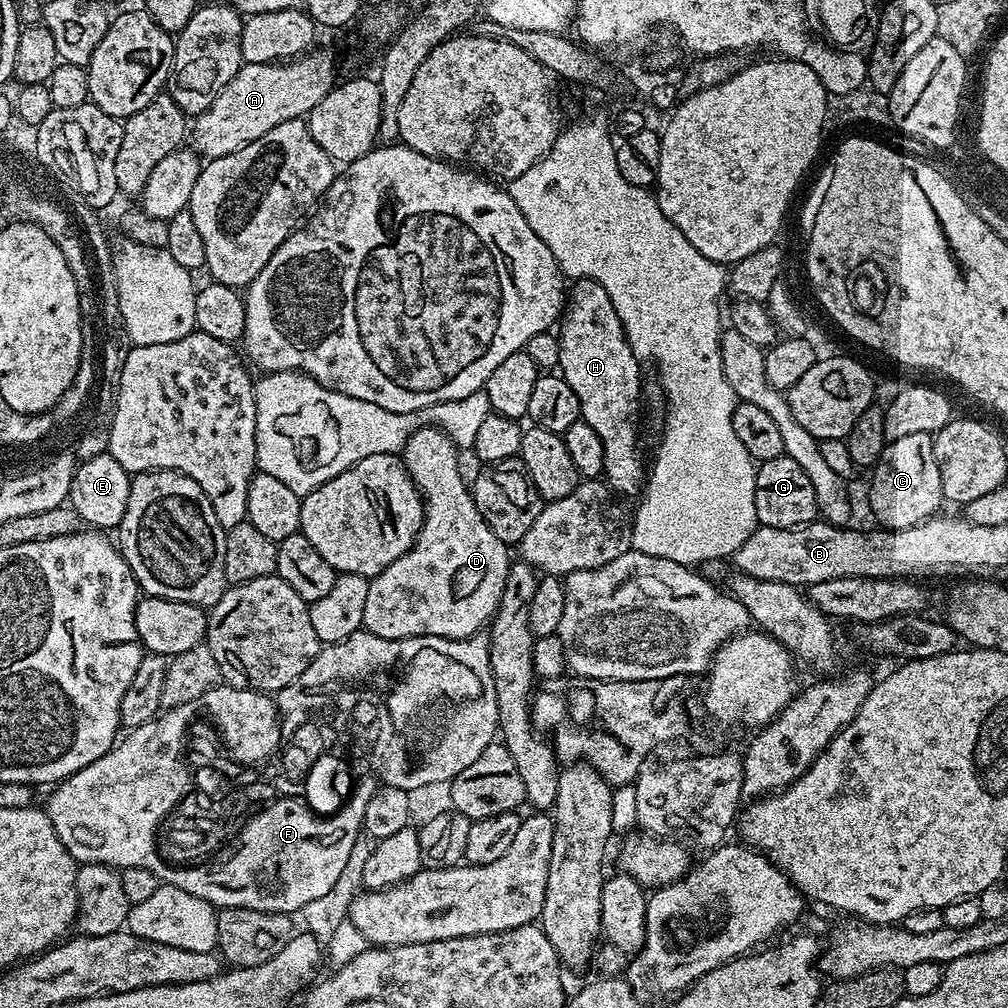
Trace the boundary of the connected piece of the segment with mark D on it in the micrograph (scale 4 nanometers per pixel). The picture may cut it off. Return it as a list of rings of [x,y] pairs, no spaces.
[[[422,426],[406,442],[402,453],[404,469],[416,483],[424,502],[424,524],[412,549],[390,562],[382,574],[371,577],[366,590],[366,614],[363,631],[378,638],[400,641],[411,636],[441,636],[461,640],[475,636],[495,616],[506,586],[510,567],[509,545],[503,544],[476,509],[469,485],[460,473],[456,444],[435,426]]]

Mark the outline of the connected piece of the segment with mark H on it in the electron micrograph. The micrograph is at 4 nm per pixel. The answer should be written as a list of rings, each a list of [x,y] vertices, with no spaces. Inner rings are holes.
[[[577,280],[567,289],[566,307],[558,321],[560,338],[559,375],[570,382],[570,390],[578,394],[580,399],[580,419],[587,422],[602,438],[604,451],[603,479],[612,492],[621,497],[635,497],[646,483],[646,464],[640,461],[640,436],[636,433],[635,416],[640,412],[640,368],[637,360],[624,337],[624,327],[618,318],[618,310],[614,310],[614,302],[610,302],[610,294],[598,282],[593,280]]]

